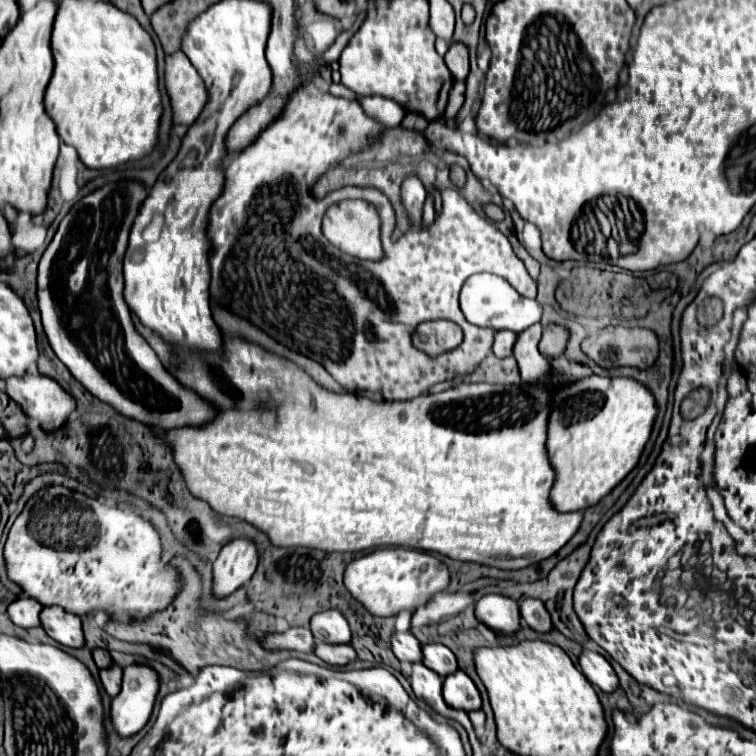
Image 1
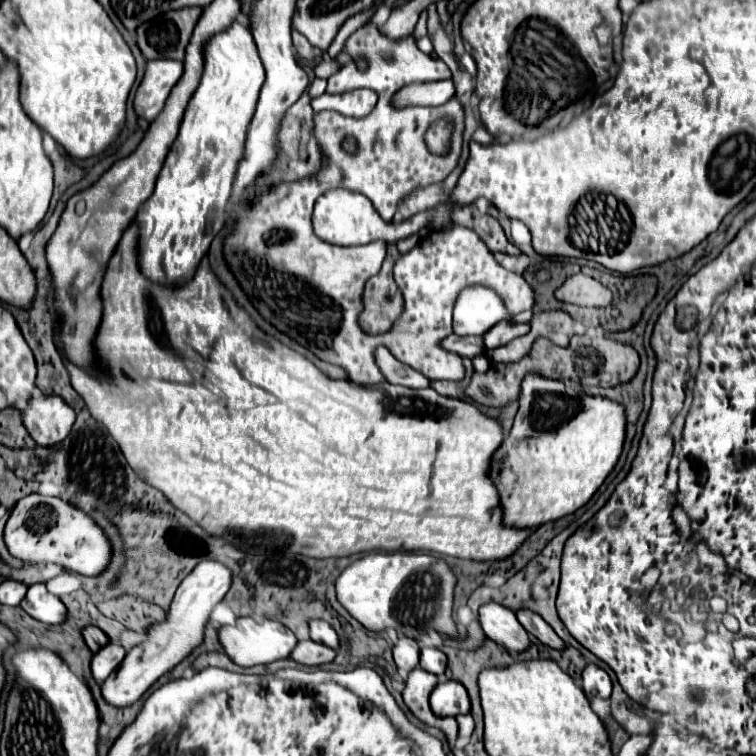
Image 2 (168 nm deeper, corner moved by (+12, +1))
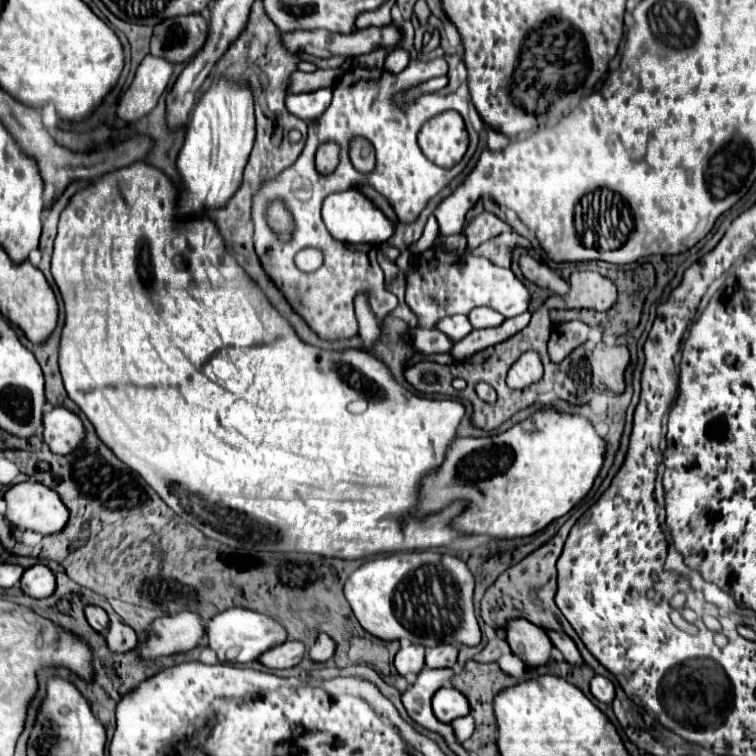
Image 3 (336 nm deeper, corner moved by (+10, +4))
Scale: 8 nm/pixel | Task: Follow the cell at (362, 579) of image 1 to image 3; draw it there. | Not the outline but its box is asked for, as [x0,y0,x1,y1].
[344,551,480,647]

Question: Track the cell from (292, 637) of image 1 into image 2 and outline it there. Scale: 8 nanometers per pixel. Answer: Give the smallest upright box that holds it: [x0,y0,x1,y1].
[218,616,298,668]

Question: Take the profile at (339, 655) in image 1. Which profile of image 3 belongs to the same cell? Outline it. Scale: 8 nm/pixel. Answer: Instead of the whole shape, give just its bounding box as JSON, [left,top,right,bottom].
[258,641,306,669]

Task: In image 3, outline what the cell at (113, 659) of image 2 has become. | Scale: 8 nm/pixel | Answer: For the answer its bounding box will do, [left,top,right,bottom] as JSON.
[104,623,138,653]

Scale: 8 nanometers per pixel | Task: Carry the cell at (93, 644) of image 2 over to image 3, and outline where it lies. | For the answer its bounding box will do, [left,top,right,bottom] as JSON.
[84,605,108,633]

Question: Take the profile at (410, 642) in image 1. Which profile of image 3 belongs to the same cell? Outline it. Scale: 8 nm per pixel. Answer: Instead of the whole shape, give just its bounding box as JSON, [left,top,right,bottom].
[394,643,424,675]

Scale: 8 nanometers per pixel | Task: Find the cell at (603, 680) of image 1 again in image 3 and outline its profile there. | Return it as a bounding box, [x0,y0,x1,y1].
[590,675,614,703]

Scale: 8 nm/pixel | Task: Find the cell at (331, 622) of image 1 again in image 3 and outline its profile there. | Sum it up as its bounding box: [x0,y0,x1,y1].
[308,633,336,663]

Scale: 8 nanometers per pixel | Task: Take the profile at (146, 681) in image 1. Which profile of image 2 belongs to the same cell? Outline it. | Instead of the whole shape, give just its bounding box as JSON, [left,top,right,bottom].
[102,560,232,706]

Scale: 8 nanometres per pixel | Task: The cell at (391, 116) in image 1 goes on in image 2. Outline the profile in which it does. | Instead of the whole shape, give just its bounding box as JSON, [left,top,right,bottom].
[310,89,376,118]

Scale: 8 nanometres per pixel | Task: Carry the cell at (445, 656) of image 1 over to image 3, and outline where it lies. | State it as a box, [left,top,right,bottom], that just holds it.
[426,645,458,667]

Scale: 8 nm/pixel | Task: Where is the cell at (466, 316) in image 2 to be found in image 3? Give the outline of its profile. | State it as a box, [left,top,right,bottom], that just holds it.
[438,315,474,341]

